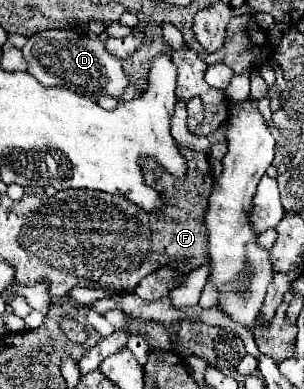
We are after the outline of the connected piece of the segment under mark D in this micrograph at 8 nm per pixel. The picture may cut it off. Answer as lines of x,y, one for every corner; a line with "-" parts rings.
74,29
40,31
28,37
26,45
22,47
22,55
28,63
28,73
46,87
68,87
84,97
90,97
92,101
98,101
100,97
120,99
126,93
128,79
122,63
106,51
98,37
90,37
90,33
80,35

